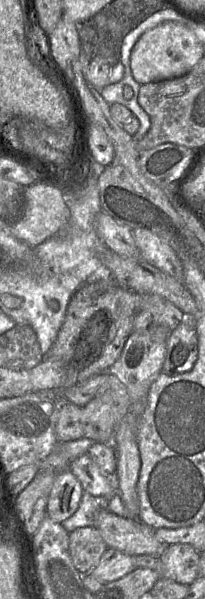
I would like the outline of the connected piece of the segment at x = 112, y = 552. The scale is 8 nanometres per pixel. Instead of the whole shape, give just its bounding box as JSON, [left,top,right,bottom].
[90,547,135,583]

